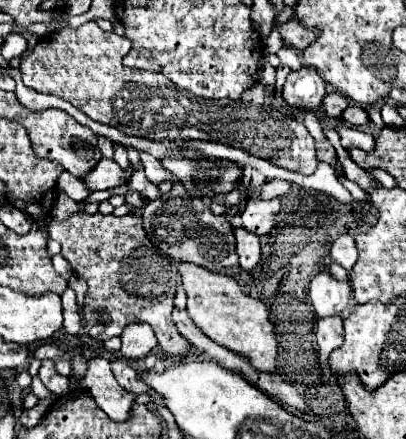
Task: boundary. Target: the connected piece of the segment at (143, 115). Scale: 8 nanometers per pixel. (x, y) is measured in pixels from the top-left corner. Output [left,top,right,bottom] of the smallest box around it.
[21,22,319,174]

